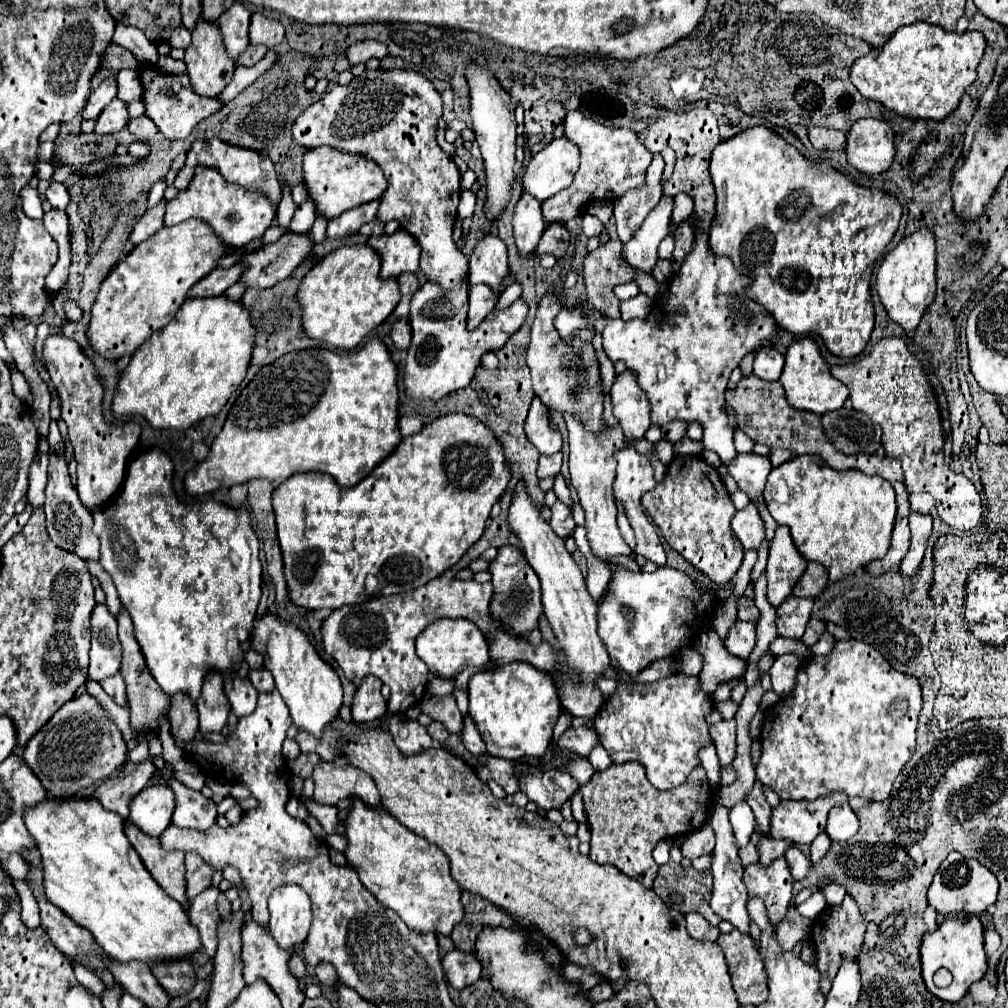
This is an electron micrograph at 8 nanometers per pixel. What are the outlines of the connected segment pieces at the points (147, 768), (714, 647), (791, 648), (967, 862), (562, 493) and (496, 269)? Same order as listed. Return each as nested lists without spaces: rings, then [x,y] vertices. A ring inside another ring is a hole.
[[[126,760],[120,776],[104,780],[94,798],[98,798],[106,810],[118,812],[122,818],[128,818],[130,800],[148,786],[148,778],[152,778],[154,770],[156,768],[150,760],[144,760],[140,764]]]
[[[708,624],[700,634],[696,634],[696,648],[704,656],[704,668],[700,672],[700,684],[706,694],[712,694],[720,682],[738,678],[746,672],[746,660],[728,654],[718,632],[712,624]]]
[[[778,636],[772,644],[770,644],[770,648],[768,648],[772,654],[776,654],[776,656],[780,656],[780,654],[788,654],[788,652],[796,652],[798,656],[800,656],[800,660],[808,660],[812,654],[810,654],[810,650],[808,650],[808,646],[804,646],[800,640],[792,640],[792,638],[782,638],[782,636]]]
[[[950,852],[948,858],[940,864],[928,888],[928,902],[938,910],[938,914],[958,914],[958,912],[980,914],[996,902],[996,894],[998,880],[990,870],[986,870],[974,858],[964,858],[960,852]]]
[[[562,474],[556,476],[556,482],[554,482],[554,488],[552,488],[552,490],[554,490],[554,494],[558,496],[558,500],[564,502],[564,504],[572,510],[572,504],[574,504],[574,502],[572,502],[572,498],[570,498],[570,490],[566,488],[566,482],[564,482]]]
[[[486,234],[472,250],[470,264],[470,284],[486,284],[494,290],[502,286],[508,274],[508,254],[506,244],[496,234]]]

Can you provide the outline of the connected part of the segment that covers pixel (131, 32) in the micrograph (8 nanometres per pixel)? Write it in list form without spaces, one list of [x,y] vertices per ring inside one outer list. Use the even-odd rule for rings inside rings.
[[[116,24],[116,32],[112,38],[114,44],[124,46],[126,50],[130,50],[136,60],[144,66],[148,64],[156,64],[158,62],[158,50],[156,44],[152,40],[146,38],[146,34],[134,26],[126,26],[126,24]]]

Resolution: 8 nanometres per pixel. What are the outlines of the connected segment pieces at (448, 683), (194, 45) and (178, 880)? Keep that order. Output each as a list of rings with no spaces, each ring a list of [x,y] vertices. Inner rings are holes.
[[[433,677],[428,683],[427,690],[433,696],[444,696],[454,691],[454,681],[452,679]]]
[[[200,18],[196,22],[196,28],[192,30],[192,42],[186,48],[184,62],[188,66],[188,76],[190,76],[192,88],[200,96],[210,96],[210,98],[218,96],[226,88],[226,84],[232,80],[232,74],[234,74],[234,62],[232,62],[232,58],[228,58],[228,52],[224,50],[220,26],[216,26],[216,22],[208,22],[204,18]]]
[[[126,822],[126,836],[138,856],[142,858],[146,870],[152,874],[152,878],[174,898],[178,900],[184,910],[188,910],[188,896],[186,896],[186,886],[184,886],[184,852],[172,850],[166,852],[160,846],[158,838],[146,836],[140,828],[136,828],[132,822]]]

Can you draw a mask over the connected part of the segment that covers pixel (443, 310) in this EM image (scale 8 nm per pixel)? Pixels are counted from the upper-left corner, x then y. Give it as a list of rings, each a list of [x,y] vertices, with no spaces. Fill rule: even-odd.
[[[426,282],[412,298],[410,326],[412,344],[406,356],[406,394],[416,400],[440,400],[454,390],[466,388],[474,378],[482,354],[498,350],[504,342],[520,330],[526,320],[528,304],[518,298],[506,310],[492,310],[484,322],[474,330],[466,328],[468,312],[468,286],[456,286],[456,290],[440,290],[436,282]]]

